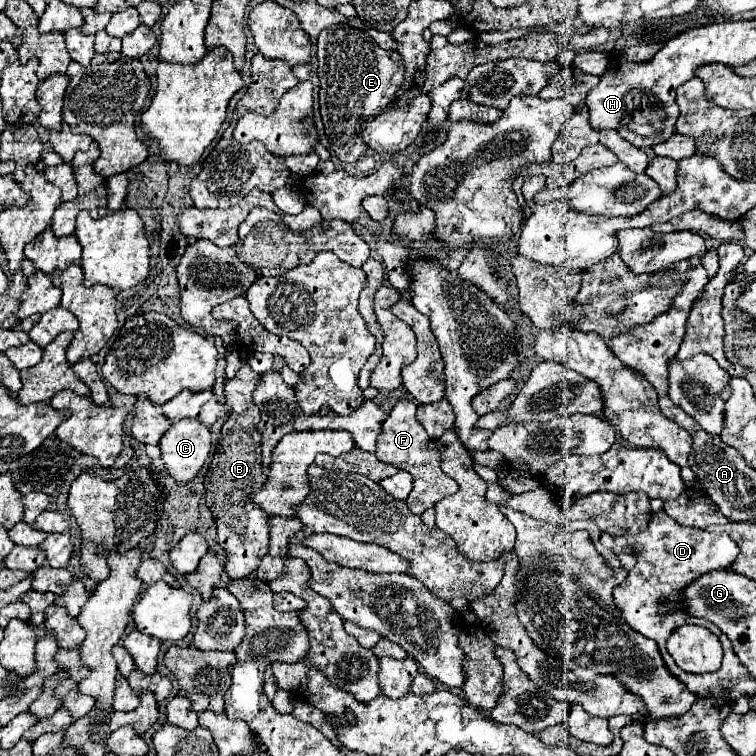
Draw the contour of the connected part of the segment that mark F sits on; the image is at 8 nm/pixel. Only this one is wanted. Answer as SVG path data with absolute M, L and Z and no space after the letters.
M401 399L391 409L389 417L383 421L383 433L377 439L375 455L381 461L389 461L389 463L397 465L399 469L405 469L407 473L413 475L413 491L407 497L407 507L411 509L411 513L423 515L425 509L435 507L435 503L441 501L443 497L457 493L457 483L441 471L439 449L437 449L435 441L427 435L427 431L415 419L415 411L417 411L417 405L411 399Z

